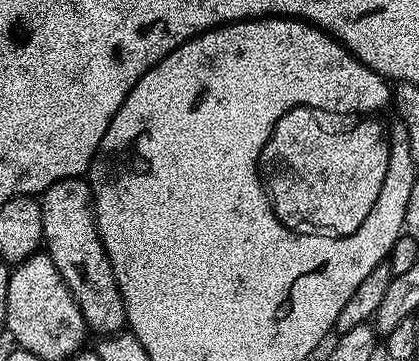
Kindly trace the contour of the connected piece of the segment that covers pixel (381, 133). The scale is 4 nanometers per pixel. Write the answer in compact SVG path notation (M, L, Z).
M292 107L287 113L283 113L283 117L279 117L259 160L259 174L279 222L287 229L294 231L296 235L335 237L336 239L347 237L352 231L359 229L359 225L363 225L363 221L367 221L367 213L371 213L371 205L375 205L375 201L379 197L379 189L383 189L383 177L387 177L387 165L389 164L390 142L387 127L385 131L384 125L373 115L344 115L343 113L331 113L327 109L318 107Z

